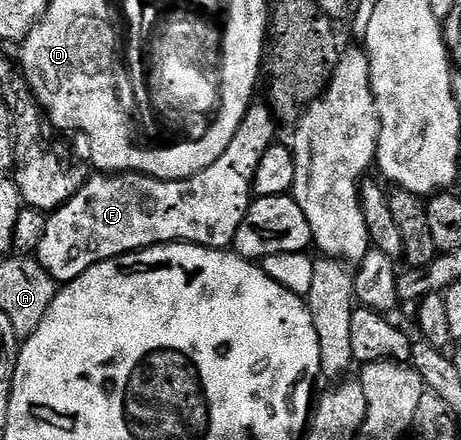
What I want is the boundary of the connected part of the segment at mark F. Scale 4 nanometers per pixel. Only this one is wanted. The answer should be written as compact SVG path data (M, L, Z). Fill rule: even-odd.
M251 104L250 110L237 129L232 143L228 143L228 151L212 163L212 167L204 167L196 175L183 181L162 181L159 177L148 177L144 173L116 173L113 175L94 175L80 187L80 191L68 203L53 210L47 216L47 229L36 252L38 261L59 283L74 281L88 267L113 257L122 257L125 253L138 253L141 249L151 249L154 245L203 245L206 249L229 250L234 244L236 231L240 231L240 223L244 223L244 215L250 210L250 202L254 192L254 176L256 167L260 167L260 159L268 151L268 147L276 144L274 137L280 130L279 122L269 104Z

